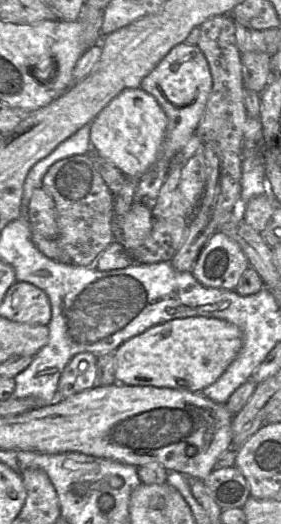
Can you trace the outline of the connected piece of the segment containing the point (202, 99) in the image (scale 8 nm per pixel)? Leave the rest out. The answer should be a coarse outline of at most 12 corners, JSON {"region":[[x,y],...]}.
{"region":[[180,43],[141,81],[168,118],[157,159],[136,179],[151,205],[195,133],[212,90],[197,45]]}

